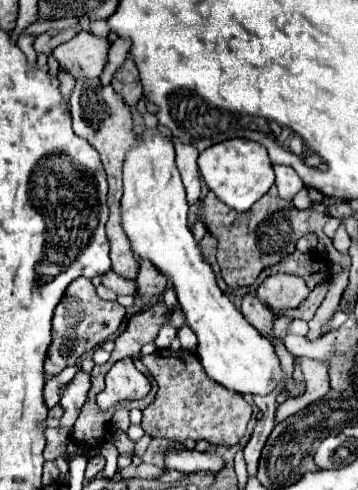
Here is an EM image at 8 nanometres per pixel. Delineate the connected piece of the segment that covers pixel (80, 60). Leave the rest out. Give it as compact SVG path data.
M80 31L68 43L58 45L52 55L64 65L74 77L100 77L108 63L110 41L90 31Z

